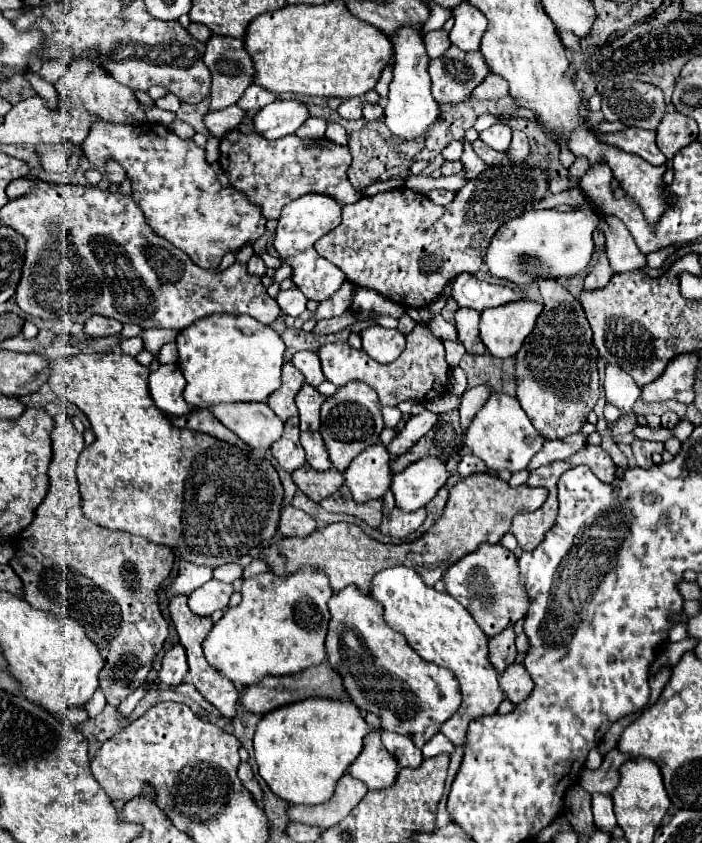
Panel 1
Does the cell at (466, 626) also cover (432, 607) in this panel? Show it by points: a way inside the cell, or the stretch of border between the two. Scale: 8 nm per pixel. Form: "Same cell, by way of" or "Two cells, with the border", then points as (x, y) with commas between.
Same cell, by way of (460, 635)

